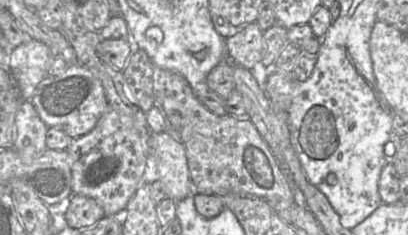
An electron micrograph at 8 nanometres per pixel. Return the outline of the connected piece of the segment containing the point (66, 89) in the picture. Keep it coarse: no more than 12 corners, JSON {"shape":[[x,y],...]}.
{"shape":[[78,62],[45,76],[29,99],[70,138],[108,108],[101,81]]}

